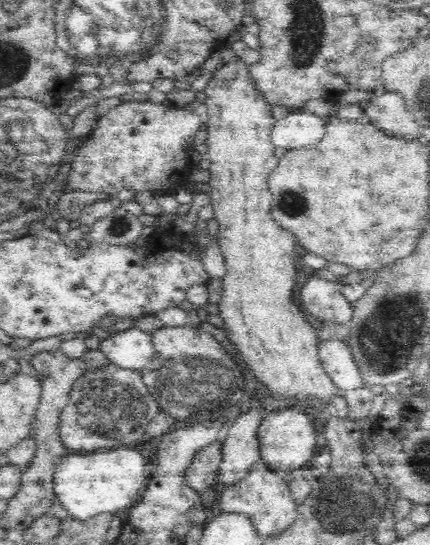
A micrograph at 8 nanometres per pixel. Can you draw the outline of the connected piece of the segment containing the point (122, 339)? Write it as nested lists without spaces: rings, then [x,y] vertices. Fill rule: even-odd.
[[[136,328],[102,335],[99,350],[106,356],[107,363],[138,371],[150,365],[156,352],[151,335]]]

